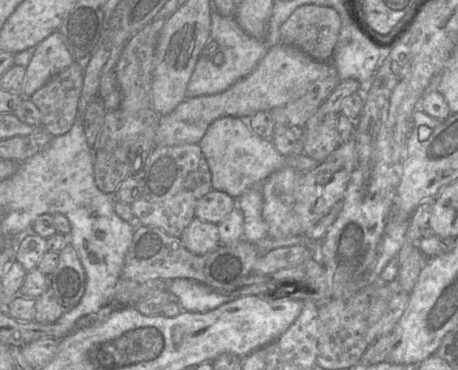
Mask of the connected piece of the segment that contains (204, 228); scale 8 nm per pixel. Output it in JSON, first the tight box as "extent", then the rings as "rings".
{"extent":[180,218,220,255],"rings":[[[194,218],[180,236],[184,246],[195,255],[205,255],[220,245],[218,225]]]}

